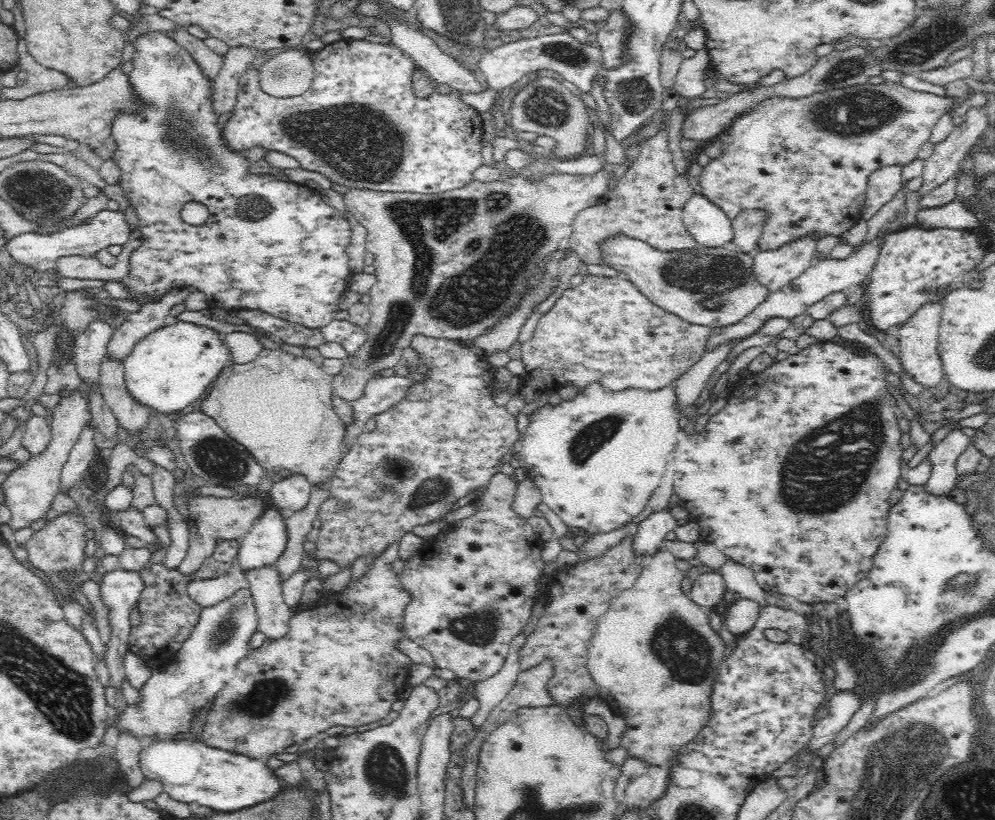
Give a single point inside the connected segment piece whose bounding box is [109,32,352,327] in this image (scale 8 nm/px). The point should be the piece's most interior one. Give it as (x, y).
(171, 150)

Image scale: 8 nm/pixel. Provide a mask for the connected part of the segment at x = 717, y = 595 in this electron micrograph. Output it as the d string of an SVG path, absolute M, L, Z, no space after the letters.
M718 570L698 574L690 586L690 598L708 609L714 609L722 602L724 592L726 585Z

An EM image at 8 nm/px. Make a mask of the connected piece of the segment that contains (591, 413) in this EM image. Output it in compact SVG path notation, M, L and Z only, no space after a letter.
M588 383L582 388L578 396L574 396L572 400L565 400L558 405L546 404L544 407L537 408L532 414L529 414L530 422L526 426L526 430L522 433L520 440L520 448L518 455L522 457L525 464L528 464L528 472L532 476L531 481L538 488L542 502L560 517L560 520L573 529L574 532L581 531L587 533L594 532L610 532L630 520L638 519L638 514L644 510L646 500L652 496L652 490L660 484L660 476L664 472L666 460L672 452L672 446L676 442L676 436L683 436L684 431L680 428L679 421L682 418L682 409L675 406L675 396L673 396L673 388L670 386L657 388L656 390L644 390L639 388L627 388L613 391L604 388L598 383Z

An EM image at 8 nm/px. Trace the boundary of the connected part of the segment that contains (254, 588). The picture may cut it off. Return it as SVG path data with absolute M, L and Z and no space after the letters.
M272 566L256 567L244 571L244 576L248 580L247 588L250 590L251 597L254 601L257 625L256 630L264 634L264 638L274 640L284 636L288 630L288 619L292 616L293 610L286 605L280 594L280 579L276 568Z

